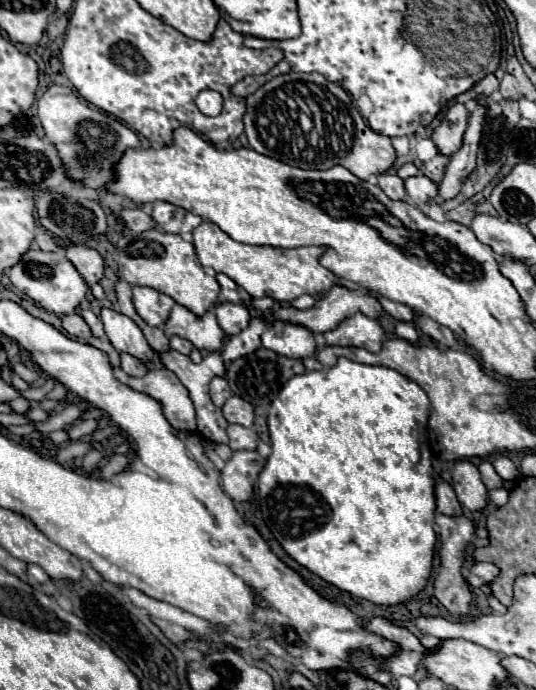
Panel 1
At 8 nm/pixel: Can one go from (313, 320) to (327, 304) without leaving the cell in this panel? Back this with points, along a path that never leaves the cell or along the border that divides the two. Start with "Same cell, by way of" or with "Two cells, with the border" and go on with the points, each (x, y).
Same cell, by way of (321, 313)

